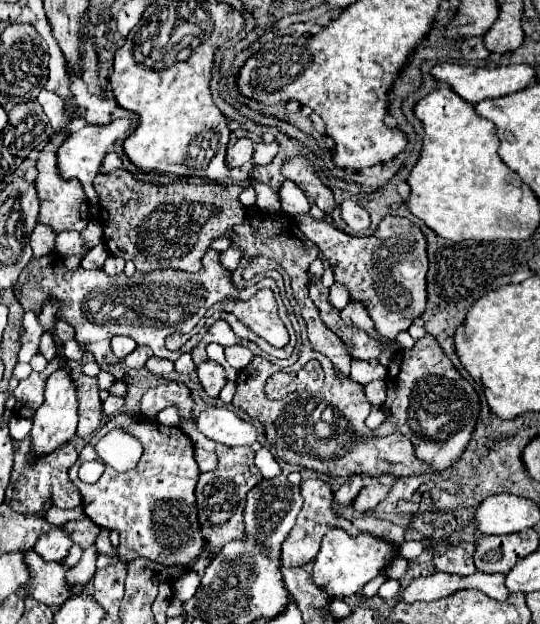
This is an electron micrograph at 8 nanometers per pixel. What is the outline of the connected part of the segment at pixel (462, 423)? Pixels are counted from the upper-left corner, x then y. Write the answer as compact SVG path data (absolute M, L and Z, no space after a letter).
M431 335L417 339L407 351L395 353L389 363L389 377L395 385L395 399L387 419L373 433L381 437L399 431L413 443L419 461L429 463L435 471L447 469L465 451L479 417L475 389L459 375Z

